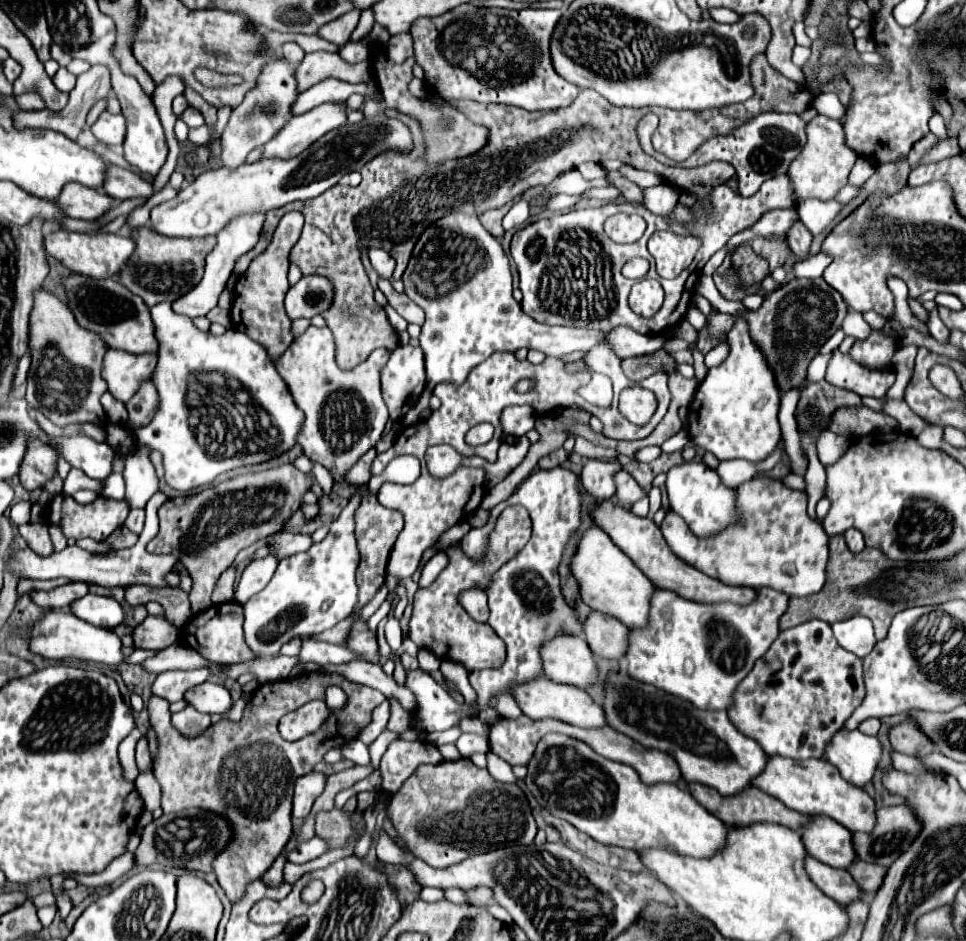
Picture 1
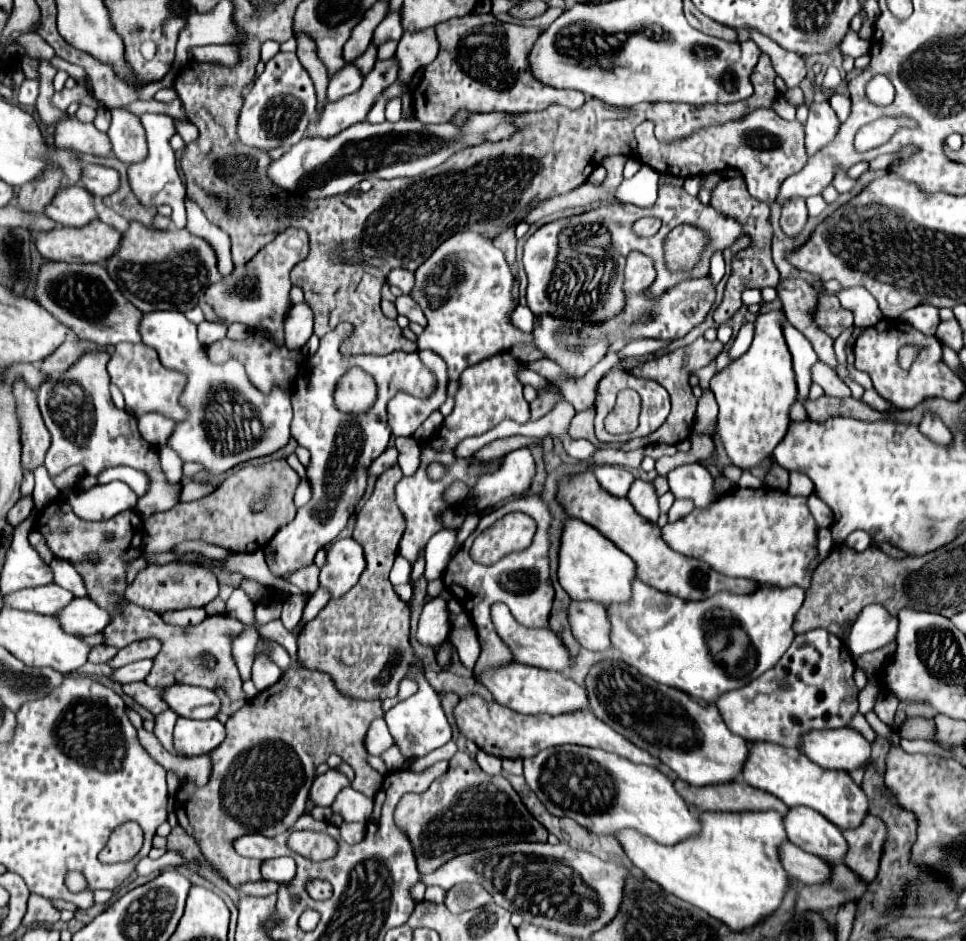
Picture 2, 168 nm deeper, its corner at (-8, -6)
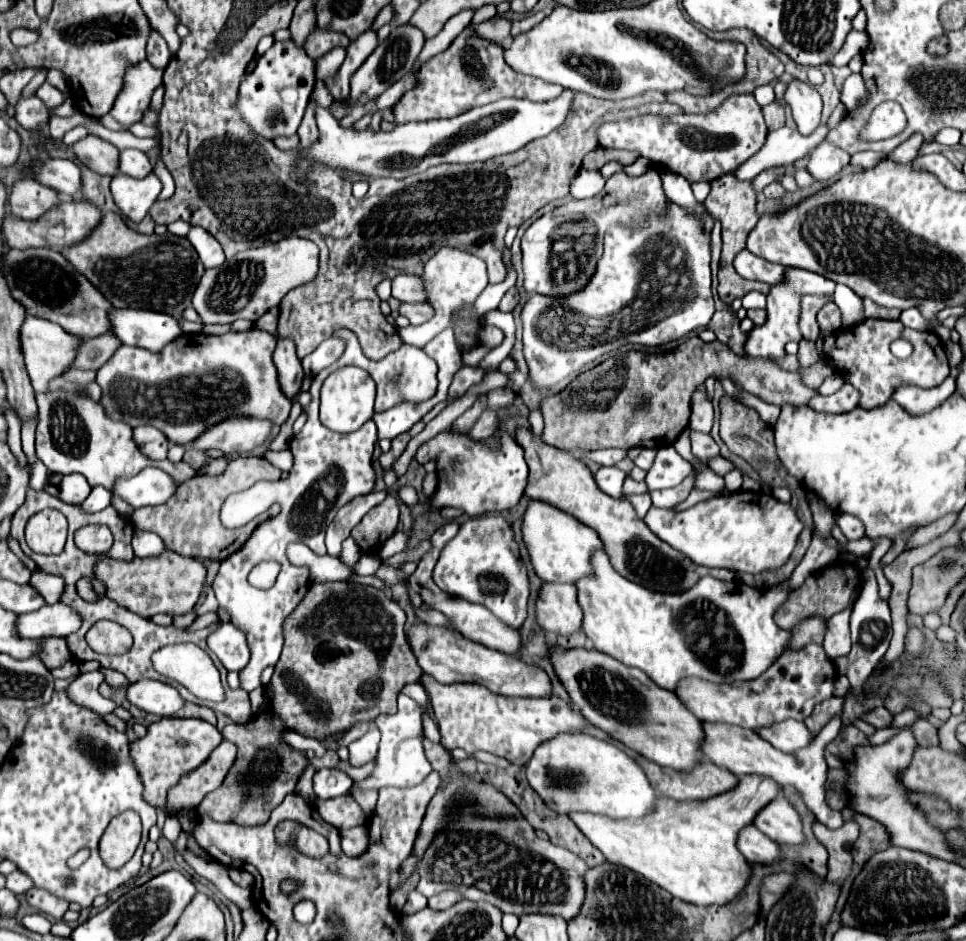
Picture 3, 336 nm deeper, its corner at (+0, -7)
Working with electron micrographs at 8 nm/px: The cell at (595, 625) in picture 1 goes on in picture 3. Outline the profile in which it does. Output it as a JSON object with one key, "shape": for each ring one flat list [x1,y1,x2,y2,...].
{"shape":[[543,582,535,604,535,618,549,636,577,632,581,628,583,612,577,604,575,586]]}

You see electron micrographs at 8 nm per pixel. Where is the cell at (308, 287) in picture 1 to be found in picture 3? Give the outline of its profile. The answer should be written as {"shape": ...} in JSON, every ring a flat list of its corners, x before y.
{"shape":[[279,338,277,348,273,352,273,362,279,372,281,392,291,400,297,394,301,380,303,380,303,368,301,368,297,354,295,354,295,344,291,340]]}

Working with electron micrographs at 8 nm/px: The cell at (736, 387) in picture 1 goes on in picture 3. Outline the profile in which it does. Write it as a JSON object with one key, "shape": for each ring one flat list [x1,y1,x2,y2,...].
{"shape":[[787,268,787,280,783,284,773,284,771,292,767,294,767,322,761,328,753,328,749,334,749,340,745,344,745,354,747,356,759,356,759,358,769,358,769,356,785,356,783,346,789,340,801,340,799,332,799,308,801,308,801,298,807,294,833,294,835,282,823,278,821,274,803,270,803,268]]}

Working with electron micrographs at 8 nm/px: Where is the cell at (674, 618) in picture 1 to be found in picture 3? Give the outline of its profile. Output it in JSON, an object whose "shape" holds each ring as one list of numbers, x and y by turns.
{"shape":[[603,550,591,556,593,574,577,580,579,606,583,608,583,632,593,642,595,650,613,656,615,660,643,670,657,686,673,690,677,682,685,676,701,676,711,682,735,682,751,680,765,672,783,652,791,634,781,630,773,622,777,606,781,606,789,596,789,586,777,584,769,590,753,590,741,580,723,582,711,576,703,576,695,588,679,594,651,592,635,582,627,582,619,576]]}

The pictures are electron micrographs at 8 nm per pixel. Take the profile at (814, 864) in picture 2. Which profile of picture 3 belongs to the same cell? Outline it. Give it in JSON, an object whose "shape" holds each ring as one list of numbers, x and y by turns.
{"shape":[[755,826,745,828,739,834,739,852,747,856,749,862,759,862,759,864,769,864,779,858,779,844,773,842,769,836,759,832]]}

